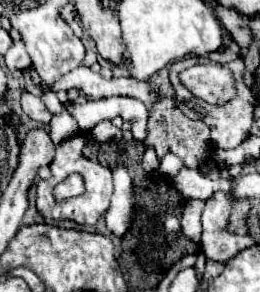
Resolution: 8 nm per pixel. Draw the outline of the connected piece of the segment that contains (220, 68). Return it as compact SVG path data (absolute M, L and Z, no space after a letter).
M196 64L180 72L180 82L194 96L214 106L224 106L235 97L234 76L223 65Z

